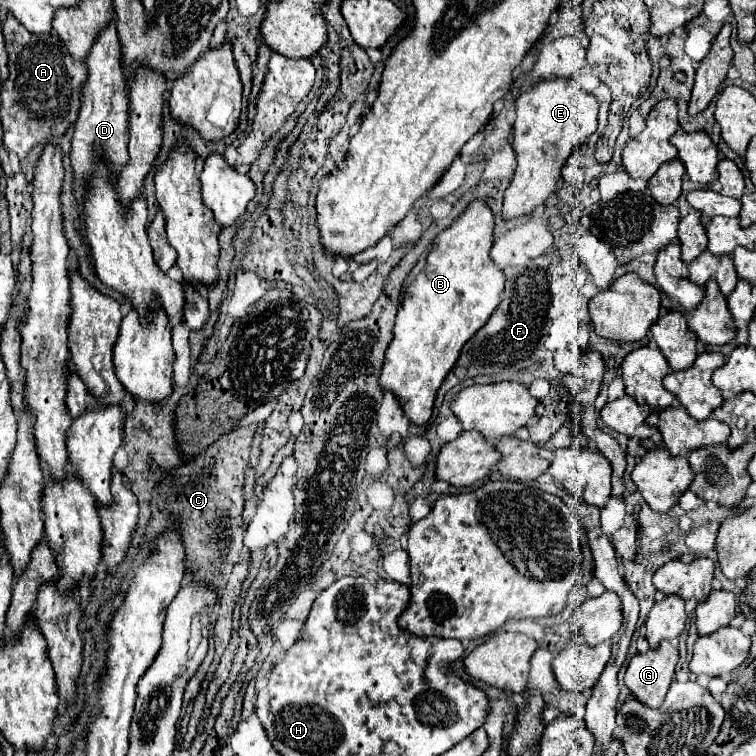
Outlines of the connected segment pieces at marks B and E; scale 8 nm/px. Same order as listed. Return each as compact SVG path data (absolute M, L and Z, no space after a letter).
M472 200L466 206L466 210L434 238L432 246L420 256L416 268L412 268L412 272L404 282L402 302L394 324L394 338L386 350L380 384L382 390L390 390L400 398L402 410L412 424L428 422L428 418L432 416L436 390L440 388L450 368L456 364L462 346L472 338L472 334L482 324L486 324L486 320L500 304L500 296L504 290L504 274L490 258L492 230L494 230L494 214L486 204L486 200Z
M574 78L540 80L518 96L512 142L518 154L518 166L504 194L504 218L532 214L536 206L544 204L556 192L562 166L566 164L570 154L596 132L596 114L596 98L584 92Z

